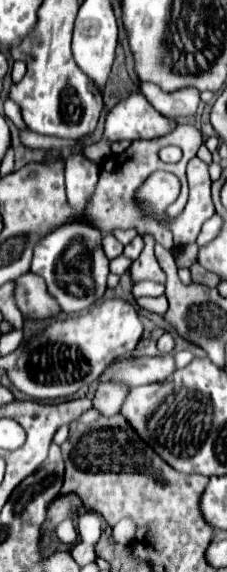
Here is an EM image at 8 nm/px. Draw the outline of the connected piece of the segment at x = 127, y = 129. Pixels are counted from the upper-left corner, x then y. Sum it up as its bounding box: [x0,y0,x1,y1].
[86,89,174,165]

